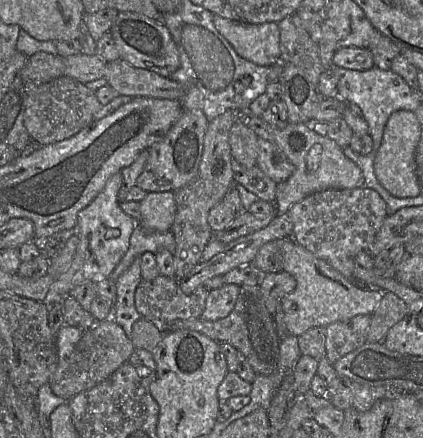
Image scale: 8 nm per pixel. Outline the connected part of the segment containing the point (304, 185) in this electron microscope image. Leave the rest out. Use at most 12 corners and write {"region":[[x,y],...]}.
{"region":[[242,119],[295,167],[278,215],[319,191],[364,187],[361,168],[311,124]]}

